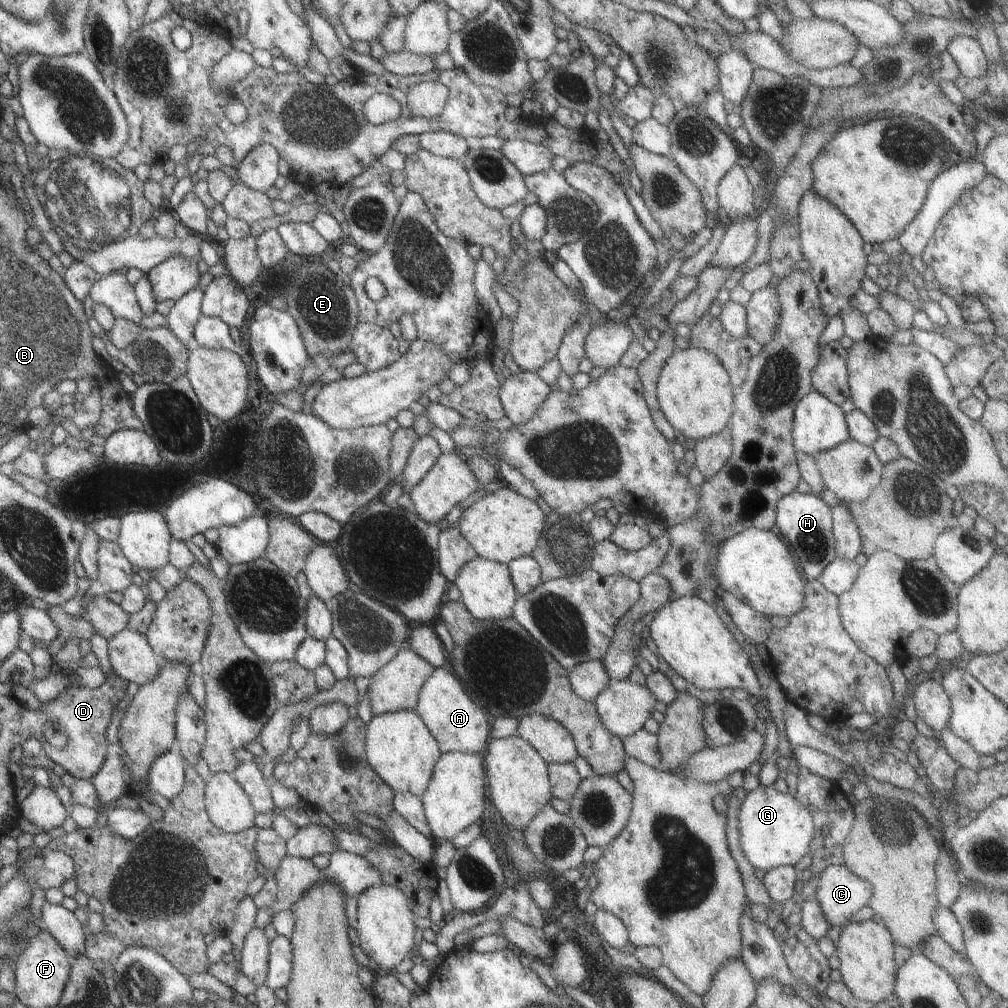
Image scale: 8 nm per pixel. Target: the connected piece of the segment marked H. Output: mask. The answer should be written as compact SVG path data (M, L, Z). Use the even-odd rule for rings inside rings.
M793 490L782 496L776 504L774 524L777 532L785 538L791 558L798 564L805 582L817 578L823 568L836 557L830 508L819 495Z

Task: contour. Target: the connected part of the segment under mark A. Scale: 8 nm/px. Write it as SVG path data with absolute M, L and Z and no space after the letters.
M445 666L437 667L424 680L416 694L413 711L423 720L441 753L457 751L481 754L491 739L489 714L467 696L459 680L453 674L445 672Z

